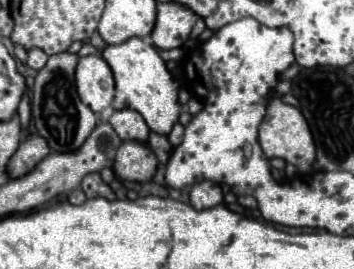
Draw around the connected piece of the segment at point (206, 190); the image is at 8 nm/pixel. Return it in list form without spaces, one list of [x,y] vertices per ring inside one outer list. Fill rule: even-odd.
[[[202,181],[190,189],[190,205],[196,209],[208,209],[222,203],[222,187],[214,181]]]

